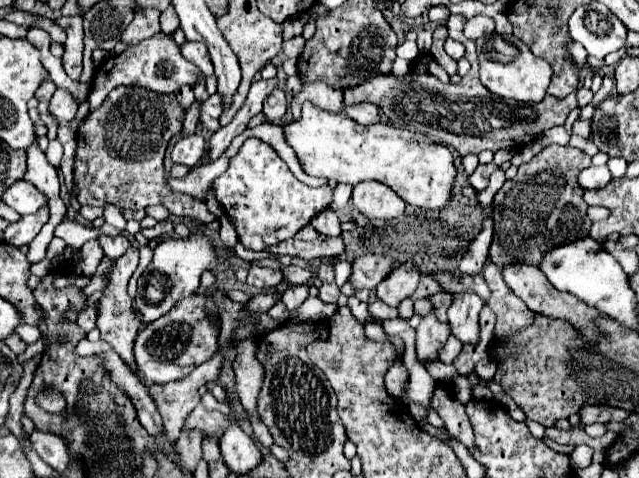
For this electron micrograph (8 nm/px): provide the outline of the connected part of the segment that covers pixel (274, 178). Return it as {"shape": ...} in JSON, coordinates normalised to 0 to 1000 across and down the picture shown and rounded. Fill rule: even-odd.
{"shape":[[[404,287],[382,295],[376,320],[360,333],[354,362],[335,379],[335,395],[354,450],[366,458],[376,504],[382,517],[397,525],[413,525],[444,500],[460,496],[463,483],[485,467],[498,441],[507,441],[520,416],[516,387],[476,387],[457,366],[441,328]]]}

